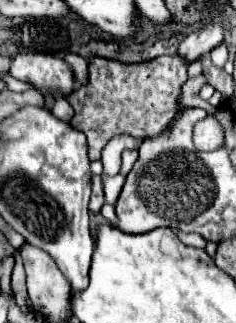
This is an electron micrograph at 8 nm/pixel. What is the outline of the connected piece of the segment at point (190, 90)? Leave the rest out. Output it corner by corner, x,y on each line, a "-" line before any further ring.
200,74
200,76
194,76
194,78
188,78
186,80
186,84
182,86
182,96
180,96
180,104
187,107
199,107
207,111
209,114
209,110
213,110
214,112
218,109
217,107
212,106
209,102
202,102
200,98
198,98
198,90
206,84
208,80
206,80
206,76
204,74

